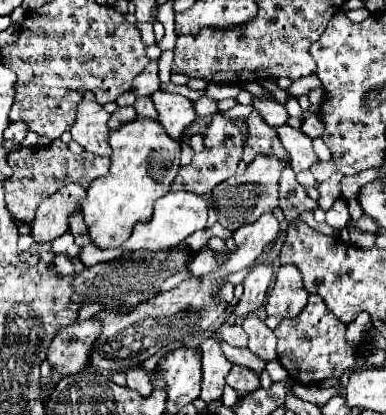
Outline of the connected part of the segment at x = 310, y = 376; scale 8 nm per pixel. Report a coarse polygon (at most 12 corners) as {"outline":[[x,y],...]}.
{"outline":[[310,296],[282,320],[278,362],[300,384],[340,378],[360,352]]}

